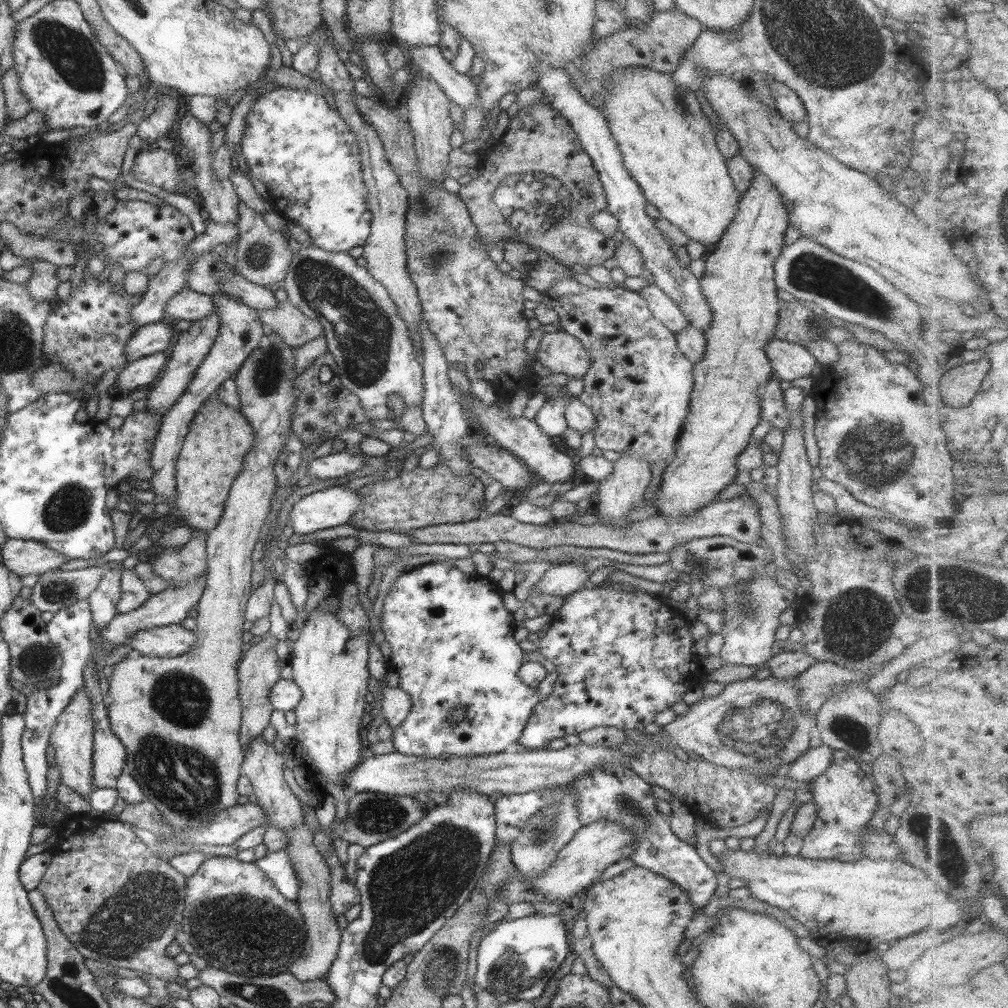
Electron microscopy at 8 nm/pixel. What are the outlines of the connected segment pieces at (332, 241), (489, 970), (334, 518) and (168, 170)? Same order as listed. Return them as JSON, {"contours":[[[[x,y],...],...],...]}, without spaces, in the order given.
{"contours":[[[[279,88],[260,94],[246,114],[240,144],[250,176],[264,183],[274,208],[286,221],[306,230],[311,242],[326,252],[348,253],[351,248],[364,246],[371,233],[372,211],[368,206],[369,190],[364,182],[359,142],[326,97],[306,88]]],[[[535,914],[498,923],[494,930],[486,935],[479,944],[475,984],[496,996],[501,1004],[514,999],[532,1001],[539,998],[544,992],[549,979],[560,968],[564,958],[572,954],[571,946],[568,945],[568,933],[566,933],[563,919],[564,915],[540,916]]],[[[336,484],[302,497],[290,511],[294,533],[300,536],[316,530],[336,528],[349,524],[349,520],[362,508],[362,499],[356,491]]],[[[144,149],[135,158],[134,178],[152,186],[158,186],[166,192],[181,194],[181,178],[178,158],[166,149],[149,151]]]]}

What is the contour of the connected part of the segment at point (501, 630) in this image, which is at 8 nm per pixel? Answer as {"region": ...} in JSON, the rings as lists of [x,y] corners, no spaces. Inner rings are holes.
{"region":[[[438,559],[430,564],[419,566],[410,572],[402,574],[392,586],[391,591],[385,598],[383,609],[384,615],[384,629],[386,640],[391,644],[392,655],[388,659],[389,672],[399,674],[399,687],[405,690],[411,696],[412,708],[408,716],[393,730],[391,737],[392,744],[396,752],[406,757],[424,757],[428,759],[452,759],[452,757],[480,757],[482,755],[492,755],[505,752],[513,749],[514,745],[520,741],[525,726],[528,724],[530,715],[533,710],[545,698],[548,698],[553,691],[556,679],[558,678],[558,671],[556,667],[546,657],[544,660],[530,660],[529,652],[524,652],[519,645],[519,641],[515,639],[516,625],[514,615],[504,607],[502,601],[502,589],[489,576],[483,577],[478,574],[465,573],[454,565],[453,561],[447,559]],[[525,662],[540,662],[546,670],[547,675],[545,679],[538,685],[538,687],[529,687],[522,683],[517,676],[520,666]],[[458,707],[466,707],[467,713],[465,719],[460,722],[451,722],[451,714]]]}

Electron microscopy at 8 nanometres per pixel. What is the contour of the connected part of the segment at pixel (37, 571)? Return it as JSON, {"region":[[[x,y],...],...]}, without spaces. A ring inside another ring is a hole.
{"region":[[[21,539],[8,540],[1,553],[5,565],[20,576],[28,574],[40,576],[51,570],[57,570],[59,566],[69,561],[65,554],[52,550],[40,542]]]}

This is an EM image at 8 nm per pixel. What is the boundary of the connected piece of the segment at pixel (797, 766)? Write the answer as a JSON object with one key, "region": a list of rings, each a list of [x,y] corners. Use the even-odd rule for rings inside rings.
{"region":[[[824,744],[819,748],[810,747],[792,763],[789,769],[786,769],[785,775],[788,776],[788,779],[798,781],[798,783],[813,781],[830,768],[832,754],[834,754],[834,749],[830,749]]]}

